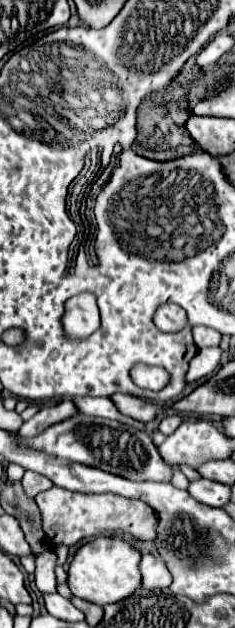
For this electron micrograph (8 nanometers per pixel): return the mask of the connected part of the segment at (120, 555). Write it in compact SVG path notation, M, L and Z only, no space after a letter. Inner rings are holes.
M100 536L76 550L68 568L68 586L74 596L98 606L120 602L142 586L140 552L120 536Z

